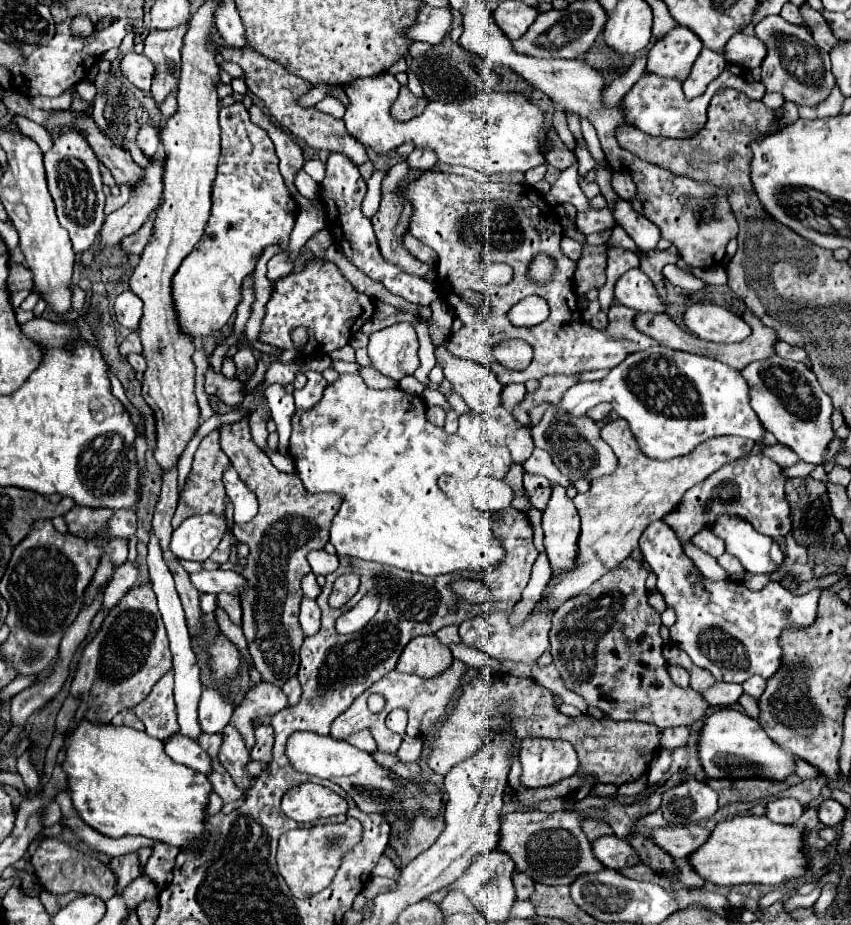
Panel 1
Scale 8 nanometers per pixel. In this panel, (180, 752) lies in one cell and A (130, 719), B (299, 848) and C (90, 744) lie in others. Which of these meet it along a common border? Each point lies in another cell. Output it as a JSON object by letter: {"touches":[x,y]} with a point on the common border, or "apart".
{"A":"apart","B":"apart","C":{"touches":[180,762]}}

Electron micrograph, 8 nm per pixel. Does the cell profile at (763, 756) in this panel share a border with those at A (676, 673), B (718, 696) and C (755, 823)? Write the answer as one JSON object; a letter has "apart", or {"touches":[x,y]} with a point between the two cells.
{"A":"apart","B":{"touches":[720,707]},"C":"apart"}

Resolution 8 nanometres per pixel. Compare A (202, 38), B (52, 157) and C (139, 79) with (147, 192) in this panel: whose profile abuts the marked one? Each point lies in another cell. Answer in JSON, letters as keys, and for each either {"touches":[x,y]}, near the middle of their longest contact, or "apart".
{"A":{"touches":[162,187]},"B":{"touches":[101,226]},"C":"apart"}

